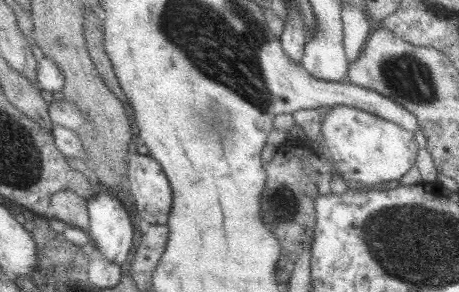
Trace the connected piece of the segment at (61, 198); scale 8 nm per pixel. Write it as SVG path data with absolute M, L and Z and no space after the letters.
M58 190L53 196L50 196L50 208L51 218L71 224L74 228L79 228L87 233L89 228L88 208L85 198L77 196L70 190Z

